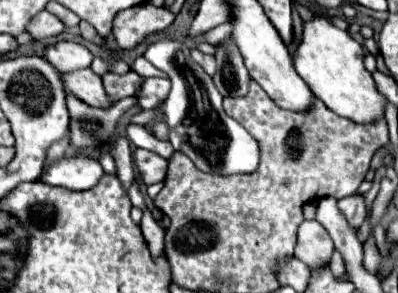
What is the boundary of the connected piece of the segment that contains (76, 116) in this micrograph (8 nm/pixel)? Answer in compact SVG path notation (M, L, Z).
M68 94L68 110L70 110L70 126L72 126L70 144L78 152L82 152L86 148L96 148L102 142L110 140L118 118L136 102L138 100L132 96L132 98L116 102L114 110L112 108L102 110L102 108L84 106L84 102L80 102L78 98L72 98L72 94Z

